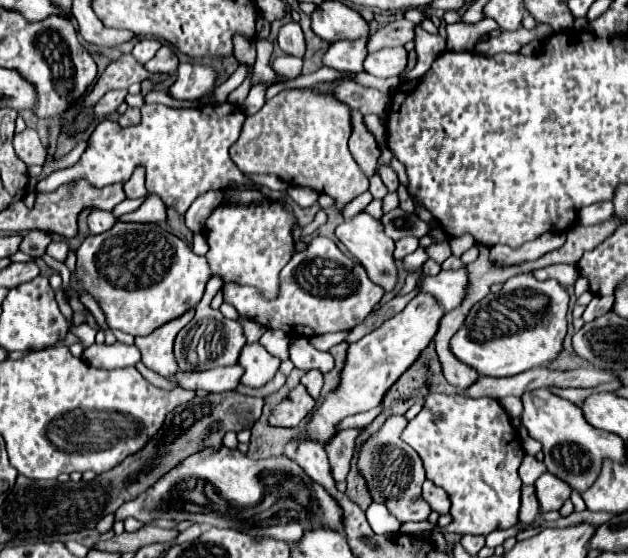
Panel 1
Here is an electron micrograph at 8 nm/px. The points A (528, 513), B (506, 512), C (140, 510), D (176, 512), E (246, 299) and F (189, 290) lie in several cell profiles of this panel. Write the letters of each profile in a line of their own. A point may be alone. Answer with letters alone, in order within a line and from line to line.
A
B
C D
E
F

